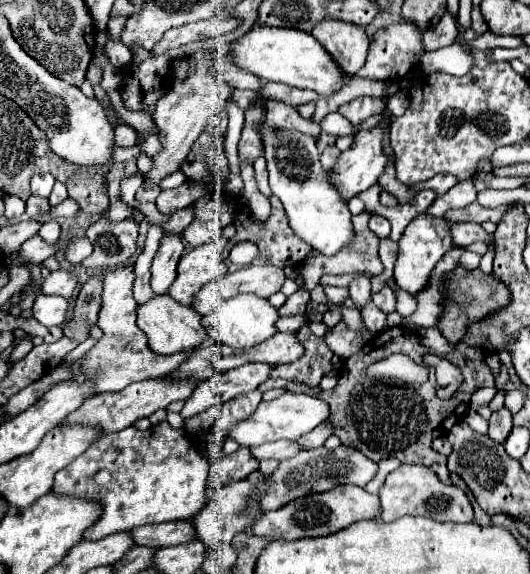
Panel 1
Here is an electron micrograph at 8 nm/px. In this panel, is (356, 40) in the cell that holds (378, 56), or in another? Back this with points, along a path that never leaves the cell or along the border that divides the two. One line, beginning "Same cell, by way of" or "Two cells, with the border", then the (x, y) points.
Two cells, with the border (357, 76), (357, 73), (364, 67), (364, 64), (366, 63), (370, 42)

